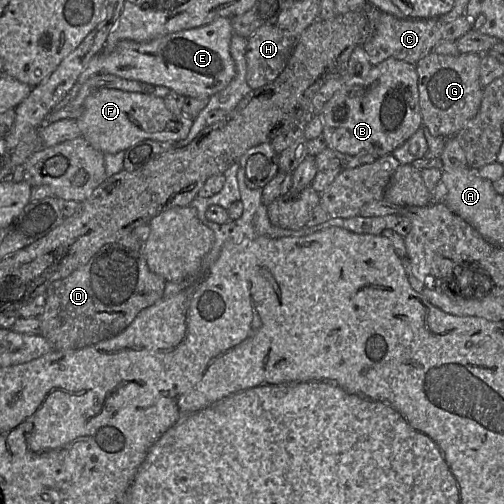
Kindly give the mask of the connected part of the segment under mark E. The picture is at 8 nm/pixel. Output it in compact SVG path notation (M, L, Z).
M218 17L209 24L181 30L145 42L121 40L112 50L101 51L89 61L78 77L81 85L97 73L108 73L151 85L161 85L183 96L211 97L224 89L235 75L230 54L233 35L230 18Z

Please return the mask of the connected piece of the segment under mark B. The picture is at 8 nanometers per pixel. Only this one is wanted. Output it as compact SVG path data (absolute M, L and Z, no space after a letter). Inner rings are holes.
M387 58L372 66L365 77L342 75L342 86L319 113L327 148L349 155L370 153L381 157L391 154L410 138L422 126L415 66Z

